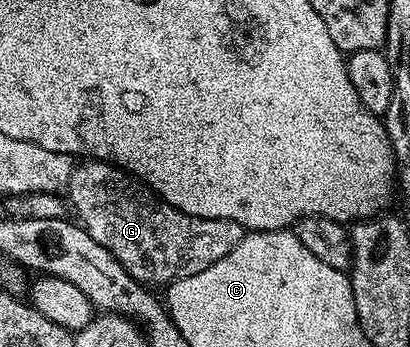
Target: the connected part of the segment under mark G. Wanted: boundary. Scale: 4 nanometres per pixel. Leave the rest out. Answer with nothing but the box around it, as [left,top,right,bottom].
[65,159,245,285]

